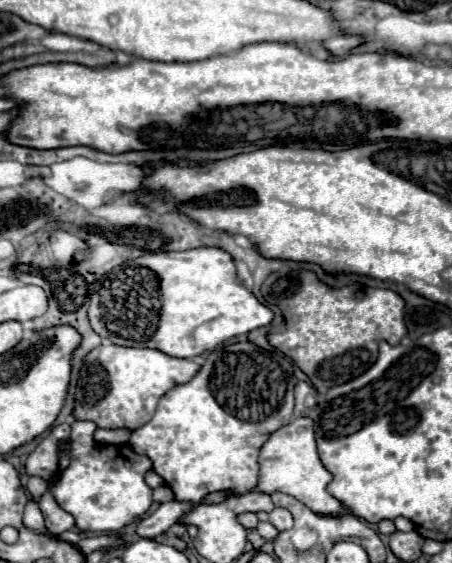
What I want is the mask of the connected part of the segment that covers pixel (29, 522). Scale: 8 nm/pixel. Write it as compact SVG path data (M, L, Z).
M32 500L32 504L26 506L26 512L24 512L24 524L36 532L42 532L42 534L48 534L48 530L44 528L44 518L42 518L42 512L38 508L38 500Z

